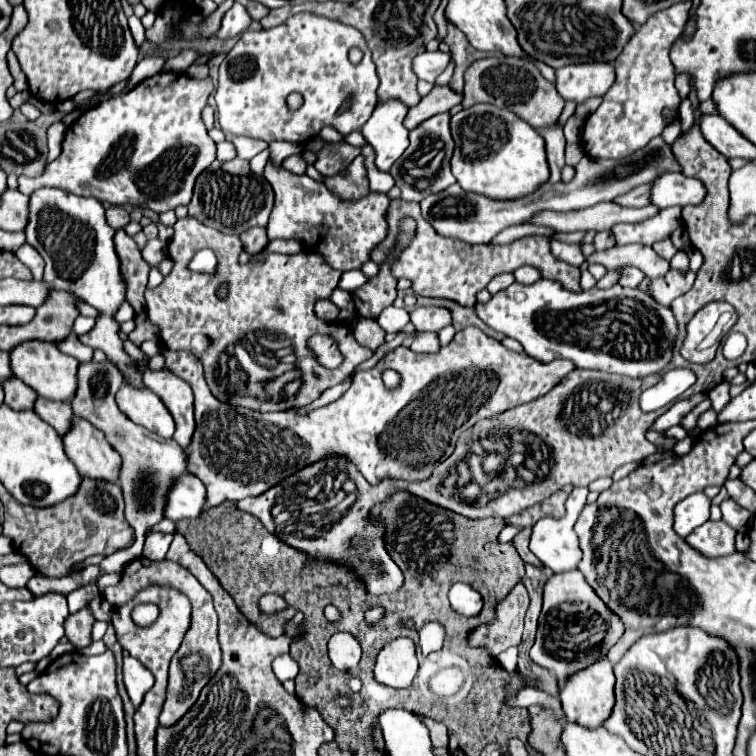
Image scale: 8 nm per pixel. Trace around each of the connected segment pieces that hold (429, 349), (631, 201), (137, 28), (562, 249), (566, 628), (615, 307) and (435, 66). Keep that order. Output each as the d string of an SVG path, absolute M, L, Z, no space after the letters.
M421 332L413 344L411 344L411 350L413 352L423 352L423 354L433 354L439 350L439 340L437 340L437 334L431 334L431 332Z
M649 184L637 186L635 190L629 190L627 194L621 194L619 198L615 198L613 202L619 206L627 206L627 208L637 208L637 206L647 206L649 204Z
M132 15L129 17L129 29L133 34L133 38L135 38L135 42L137 42L137 46L141 46L141 42L145 40L145 28L143 28L143 24L137 16Z
M551 240L551 252L555 254L555 258L569 262L573 266L581 266L585 262L585 256L581 252L581 244L565 244L559 240Z
M579 570L553 574L543 590L543 610L539 616L537 640L531 648L531 658L553 672L559 684L563 684L571 674L603 658L607 650L621 638L621 634L621 618L601 602Z
M537 280L531 286L511 284L507 290L497 292L485 304L475 304L477 316L493 330L521 342L523 350L539 362L551 362L557 358L573 360L577 368L615 372L631 378L643 378L661 372L671 360L671 346L677 336L677 324L671 308L657 304L649 294L637 288L611 286L607 290L591 288L587 292L569 292L559 282Z
M421 52L415 60L413 60L413 70L421 80L427 82L435 82L435 78L449 66L451 62L451 52Z

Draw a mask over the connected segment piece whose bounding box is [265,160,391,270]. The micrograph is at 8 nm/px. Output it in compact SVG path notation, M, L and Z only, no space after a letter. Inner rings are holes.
M267 162L265 178L275 190L275 208L271 212L267 234L273 238L297 238L303 242L305 250L319 252L325 256L329 266L337 270L353 270L361 268L363 262L369 260L369 252L387 236L387 220L385 212L389 208L387 194L375 194L361 200L339 200L333 196L325 184L311 180L307 174L297 176L287 172L283 166L275 162ZM343 214L343 218L335 218ZM345 214L357 214L357 222L351 222Z

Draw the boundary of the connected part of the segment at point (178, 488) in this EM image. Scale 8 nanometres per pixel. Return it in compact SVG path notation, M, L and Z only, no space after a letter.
M185 474L171 486L171 494L167 494L167 510L165 518L177 522L183 518L197 518L203 512L205 504L205 486L195 478Z

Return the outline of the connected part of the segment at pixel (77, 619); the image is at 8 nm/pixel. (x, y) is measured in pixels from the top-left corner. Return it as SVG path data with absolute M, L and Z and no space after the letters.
M87 608L79 610L77 614L71 614L65 622L65 636L69 642L75 644L75 648L83 648L91 644L91 628L93 628L93 616Z

